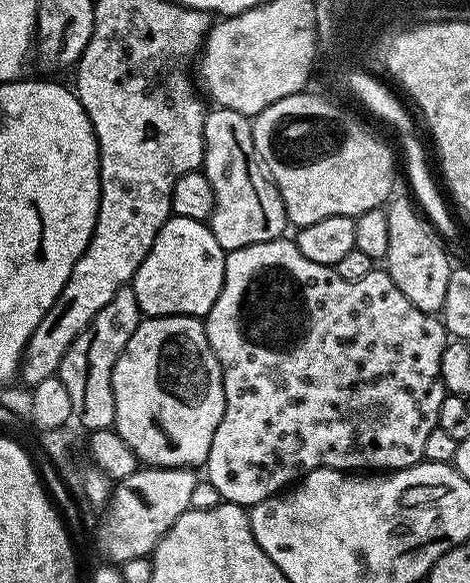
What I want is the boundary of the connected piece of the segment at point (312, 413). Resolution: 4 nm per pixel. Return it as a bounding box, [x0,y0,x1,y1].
[205,239,449,507]

